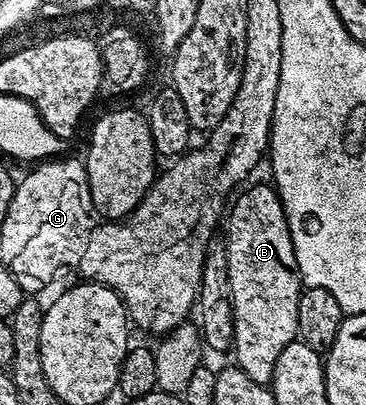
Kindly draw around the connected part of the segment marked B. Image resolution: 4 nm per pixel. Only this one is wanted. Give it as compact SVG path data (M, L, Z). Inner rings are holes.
M264 183L247 187L231 200L226 215L234 319L231 350L236 351L235 366L240 367L250 381L268 385L274 377L278 357L282 357L282 349L297 342L298 301L302 284L300 273L296 270L294 245L284 216L284 206L280 203L280 194L275 186L269 184L268 187Z

